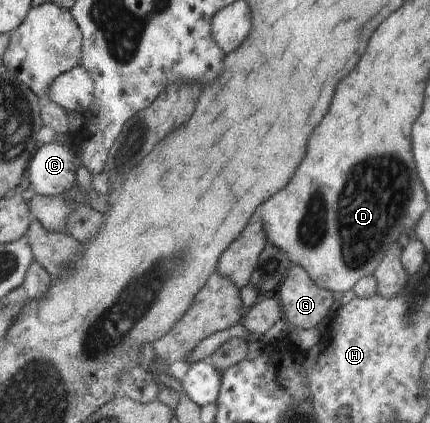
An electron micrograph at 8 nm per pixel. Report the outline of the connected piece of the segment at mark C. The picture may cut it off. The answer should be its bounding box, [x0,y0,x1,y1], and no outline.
[25,143,76,196]

